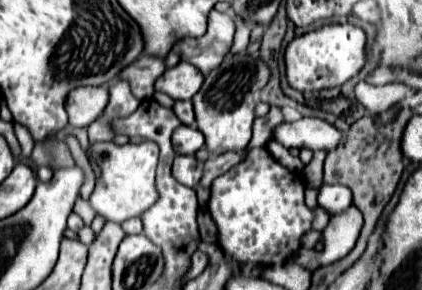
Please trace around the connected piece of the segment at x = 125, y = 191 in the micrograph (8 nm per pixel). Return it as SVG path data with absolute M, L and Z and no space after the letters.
M89 142L87 156L99 166L101 176L95 182L95 190L89 196L91 208L105 220L125 222L127 218L141 216L155 200L155 168L159 158L159 148L153 142L141 144L115 144L115 142Z

